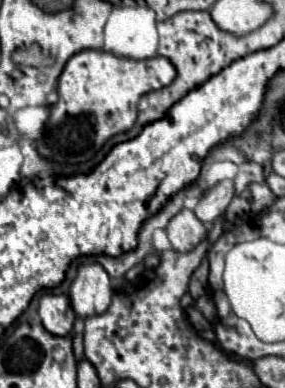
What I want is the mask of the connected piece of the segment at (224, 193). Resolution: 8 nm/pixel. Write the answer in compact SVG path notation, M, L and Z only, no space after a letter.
M223 180L223 182L215 184L201 196L199 204L195 206L195 216L203 224L213 224L227 210L233 196L235 196L235 188L233 188L231 180Z

